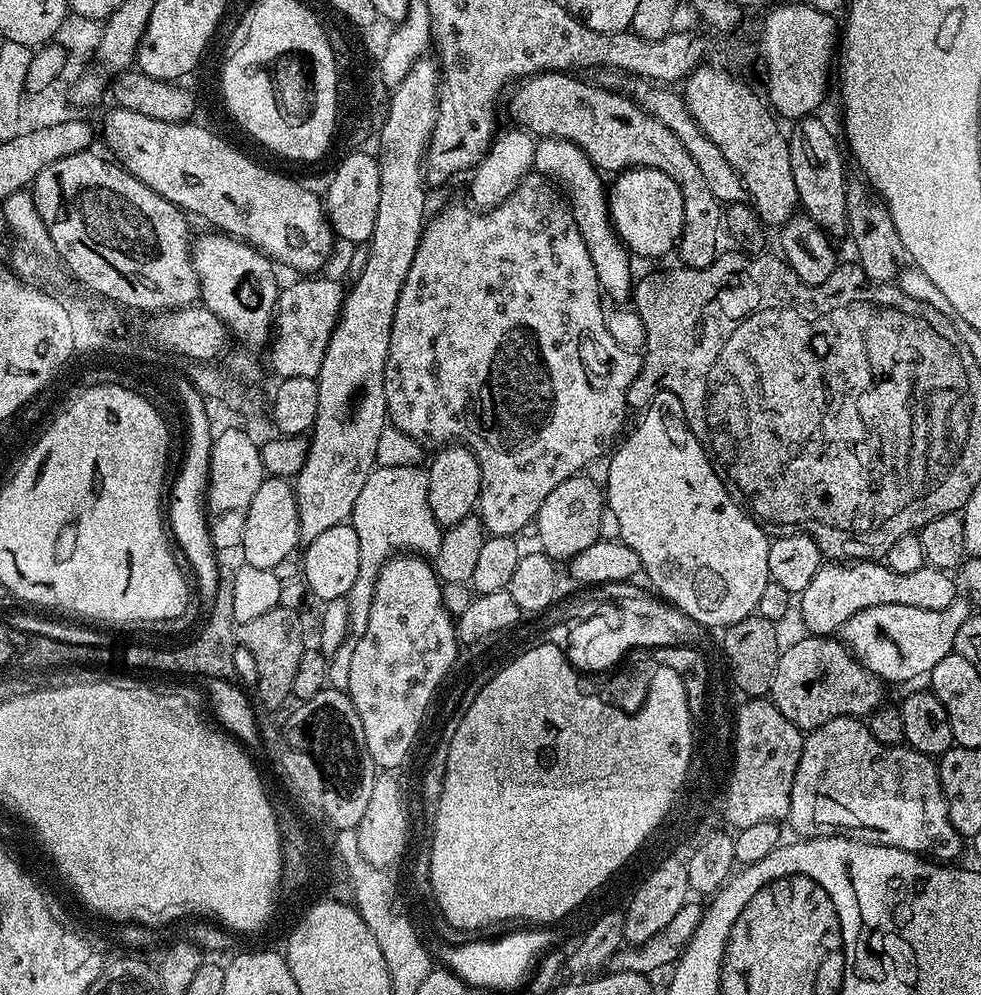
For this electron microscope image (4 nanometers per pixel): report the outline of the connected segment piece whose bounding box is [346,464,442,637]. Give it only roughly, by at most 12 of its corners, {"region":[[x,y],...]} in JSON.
{"region":[[373,468],[354,502],[350,632],[394,554],[438,554],[425,469]]}

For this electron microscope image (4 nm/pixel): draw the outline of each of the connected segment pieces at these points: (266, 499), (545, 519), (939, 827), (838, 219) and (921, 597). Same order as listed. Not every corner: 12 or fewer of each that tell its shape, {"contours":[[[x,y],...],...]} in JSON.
{"contours":[[[265,478],[243,515],[246,564],[301,543],[295,487]],[[588,474],[550,490],[534,529],[553,561],[599,536],[606,496]],[[839,716],[805,735],[786,824],[955,861],[937,761]],[[813,114],[787,137],[800,208],[848,231],[842,144]],[[824,562],[799,593],[813,636],[870,606],[946,610],[943,568],[894,574],[883,562]]]}

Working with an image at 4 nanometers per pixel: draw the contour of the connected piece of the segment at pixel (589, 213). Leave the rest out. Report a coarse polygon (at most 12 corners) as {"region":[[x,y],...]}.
{"region":[[569,140],[535,141],[533,169],[566,193],[603,295],[627,301],[633,257],[606,180]]}

